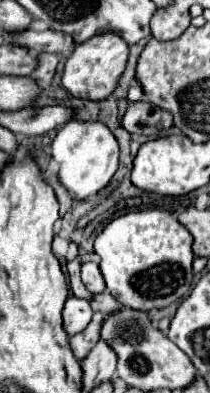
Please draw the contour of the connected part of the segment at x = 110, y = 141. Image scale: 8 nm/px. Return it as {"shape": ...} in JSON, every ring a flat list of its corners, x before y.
{"shape":[[69,121,51,143,51,157,57,163,59,183,79,201,99,193,119,167,119,143,113,133,97,121]]}

